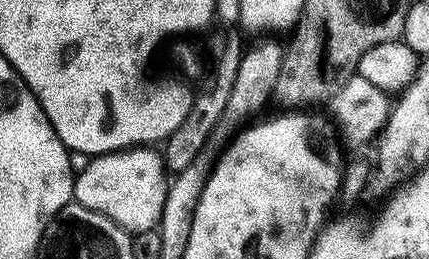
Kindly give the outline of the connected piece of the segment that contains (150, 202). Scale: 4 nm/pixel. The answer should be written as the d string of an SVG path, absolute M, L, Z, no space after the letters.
M133 147L91 158L86 171L75 174L75 204L106 215L129 235L157 228L166 203L170 177L163 156L154 150L152 147Z

